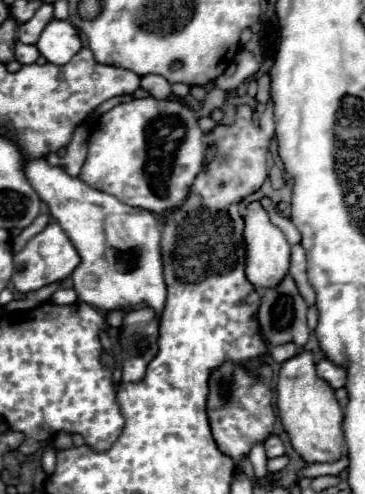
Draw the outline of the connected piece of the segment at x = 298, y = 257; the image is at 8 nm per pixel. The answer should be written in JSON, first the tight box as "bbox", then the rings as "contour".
{"bbox":[289,244,315,304],"contour":[[[301,244],[291,246],[291,268],[289,274],[295,278],[299,292],[303,292],[303,298],[307,300],[307,304],[315,302],[315,290],[307,280],[307,262],[305,262],[305,250]]]}

